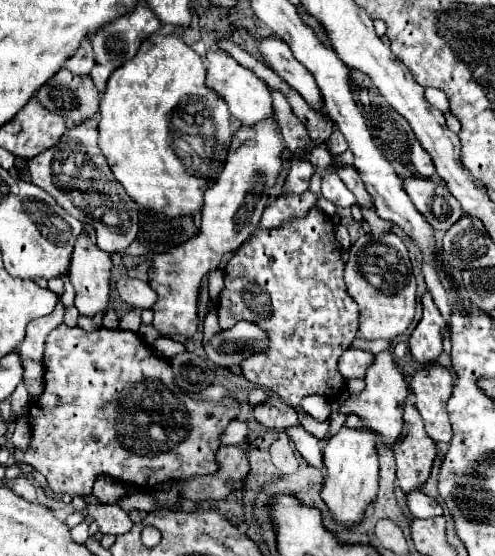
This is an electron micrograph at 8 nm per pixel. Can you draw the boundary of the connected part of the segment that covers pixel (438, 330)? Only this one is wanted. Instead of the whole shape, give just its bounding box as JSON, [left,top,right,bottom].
[408,293,446,369]

